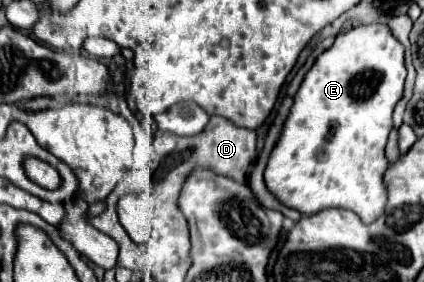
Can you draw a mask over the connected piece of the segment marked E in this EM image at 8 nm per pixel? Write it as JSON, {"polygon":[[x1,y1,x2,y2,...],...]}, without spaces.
{"polygon":[[359,25,337,35,335,43,315,59,293,97,293,107,263,173,267,189,281,203,301,211,303,215,313,215,327,207,345,207,355,211,365,223,373,223,381,217,387,203,383,173,389,165,383,149,391,131,393,107,403,97,403,83,403,45,393,37,387,25]]}

